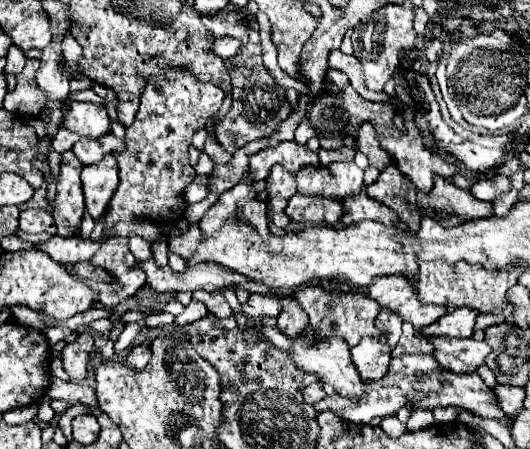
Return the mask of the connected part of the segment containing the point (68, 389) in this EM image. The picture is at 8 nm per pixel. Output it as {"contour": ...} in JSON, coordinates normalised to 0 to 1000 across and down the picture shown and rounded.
{"contour":[[[98,842],[98,855],[94,855],[87,882],[125,891],[128,900],[151,895],[151,900],[166,904],[166,922],[177,927],[177,931],[185,931],[192,922],[189,900],[181,891],[181,873],[170,860],[155,855],[155,851],[117,851],[109,842]]]}

